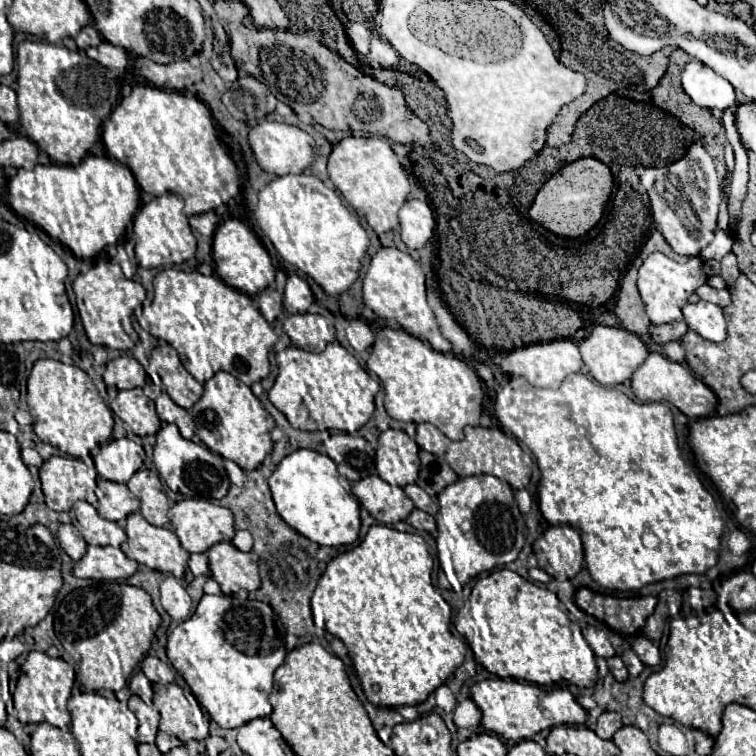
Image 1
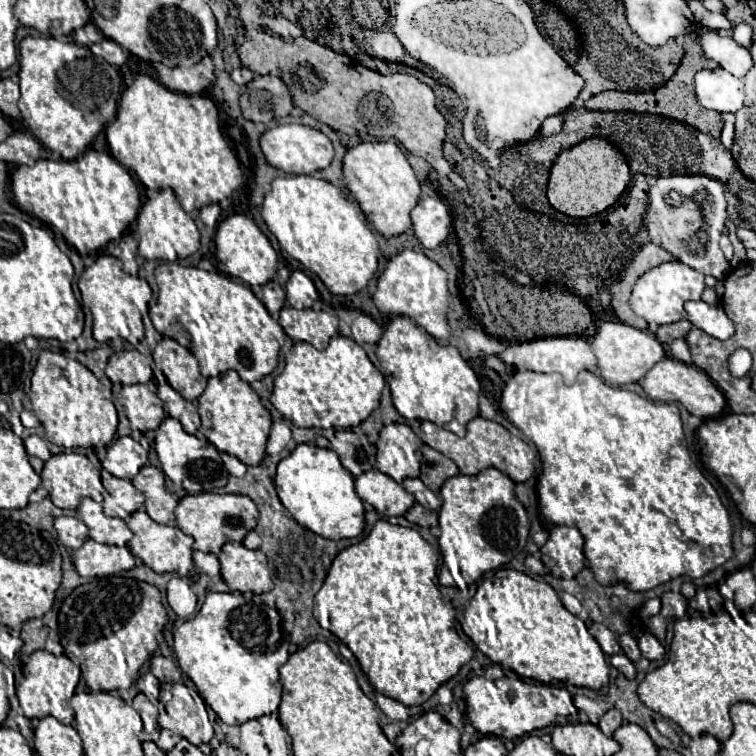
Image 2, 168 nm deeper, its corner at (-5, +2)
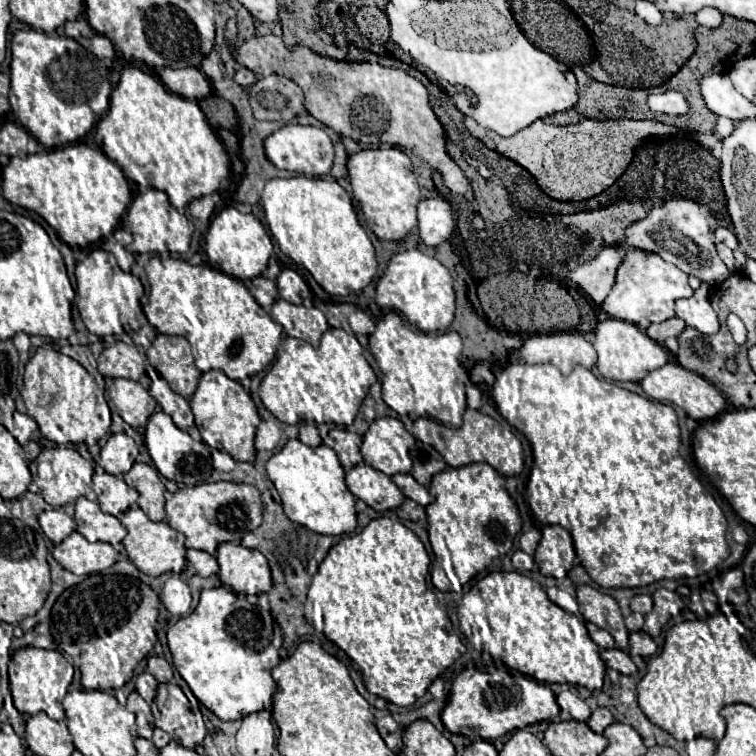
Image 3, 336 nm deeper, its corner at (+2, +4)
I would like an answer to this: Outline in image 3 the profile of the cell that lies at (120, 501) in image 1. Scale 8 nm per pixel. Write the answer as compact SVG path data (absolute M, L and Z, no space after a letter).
M99 466L94 468L93 489L97 493L101 511L109 515L127 511L133 503L137 503L139 497L137 489L129 487L121 475L109 475Z

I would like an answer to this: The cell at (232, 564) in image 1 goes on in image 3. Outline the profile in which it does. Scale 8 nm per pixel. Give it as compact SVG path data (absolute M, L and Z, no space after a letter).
M225 543L217 547L217 561L219 561L219 579L223 585L233 589L235 593L245 595L259 595L271 589L271 571L267 565L267 559L257 549L247 549L239 543Z

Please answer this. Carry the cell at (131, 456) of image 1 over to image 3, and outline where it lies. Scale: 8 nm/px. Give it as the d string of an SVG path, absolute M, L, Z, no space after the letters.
M115 433L109 437L105 447L101 449L99 465L111 475L125 475L139 455L139 447L125 433Z

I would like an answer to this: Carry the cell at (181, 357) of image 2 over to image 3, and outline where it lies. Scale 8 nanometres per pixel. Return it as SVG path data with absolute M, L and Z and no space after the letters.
M157 335L157 339L151 343L151 347L147 349L148 365L146 367L146 373L151 379L151 375L159 375L163 377L165 381L169 381L171 389L175 393L181 393L181 397L189 399L195 389L197 389L197 383L199 383L199 377L201 377L201 371L195 367L193 363L193 355L191 355L191 347L189 347L189 341L185 337L171 337L171 335Z

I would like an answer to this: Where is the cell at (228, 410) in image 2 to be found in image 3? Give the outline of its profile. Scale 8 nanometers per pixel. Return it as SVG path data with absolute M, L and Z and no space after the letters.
M207 371L201 375L199 387L189 399L195 415L195 425L209 447L229 453L235 461L255 461L255 431L261 423L257 407L249 393L221 371Z

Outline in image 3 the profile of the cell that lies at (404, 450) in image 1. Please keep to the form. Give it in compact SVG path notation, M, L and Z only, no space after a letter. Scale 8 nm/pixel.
M381 417L375 419L363 435L361 453L367 465L391 477L395 473L411 471L409 451L413 447L415 439L399 419Z

